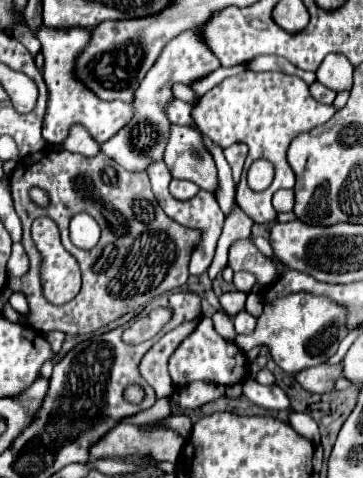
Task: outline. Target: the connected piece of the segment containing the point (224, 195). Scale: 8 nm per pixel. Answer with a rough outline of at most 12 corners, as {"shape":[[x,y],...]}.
{"shape":[[211,145],[217,163],[217,203],[225,215],[235,207],[235,181],[223,151]]}

